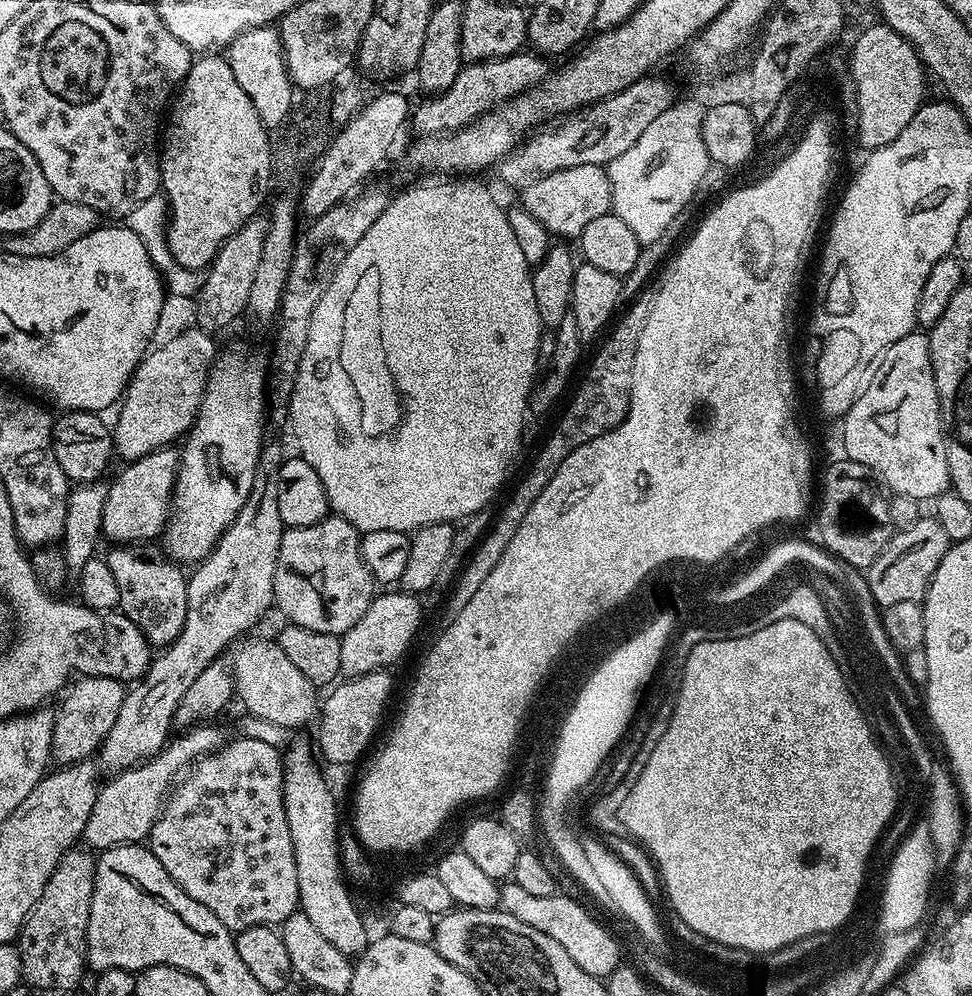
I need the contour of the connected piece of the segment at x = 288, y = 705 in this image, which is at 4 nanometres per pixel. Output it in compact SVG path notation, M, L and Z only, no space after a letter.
M252 640L237 650L234 659L234 692L251 715L278 722L278 726L286 726L290 730L296 730L311 720L313 723L318 716L317 685L311 684L306 674L302 674L302 670L298 670L298 666L286 658L279 643L273 641L271 644L268 640Z

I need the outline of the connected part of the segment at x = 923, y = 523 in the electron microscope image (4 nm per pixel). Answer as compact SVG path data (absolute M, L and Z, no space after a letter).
M921 518L918 522L914 522L914 526L899 529L893 535L891 542L884 547L879 558L866 570L869 592L877 605L881 609L886 609L894 606L894 602L923 601L925 594L928 592L930 582L934 578L942 558L948 553L949 547L950 541L946 530L942 530L942 526L934 518Z

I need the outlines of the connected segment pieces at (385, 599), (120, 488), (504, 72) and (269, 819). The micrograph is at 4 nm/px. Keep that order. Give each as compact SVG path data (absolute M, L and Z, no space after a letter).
M384 590L373 595L370 606L350 630L340 637L342 646L341 673L345 677L362 676L371 672L391 669L395 660L400 660L408 652L416 631L420 628L420 619L424 612L420 609L419 595L403 590Z
M175 447L159 448L138 460L125 463L124 469L113 478L112 484L107 485L108 494L106 506L102 512L102 526L104 527L103 535L107 539L109 536L113 545L152 542L168 527L170 513L174 508L176 476L180 472L180 460L181 453Z
M521 50L513 56L503 56L497 60L477 60L461 67L458 78L454 78L454 86L445 92L438 92L427 97L425 104L415 105L410 116L410 128L420 136L438 136L451 134L458 128L473 124L479 116L513 100L521 92L529 88L543 85L550 75L549 61L543 55L531 50Z
M235 739L230 741L229 744L227 741L216 751L209 752L207 756L202 756L195 761L191 771L175 785L174 791L169 795L164 811L156 819L150 837L150 847L154 858L158 858L158 862L162 862L166 874L170 874L173 882L183 892L190 894L190 898L194 898L194 902L202 902L202 906L209 908L228 927L228 931L233 934L246 930L250 926L262 926L263 924L280 926L284 923L284 920L295 914L300 907L298 862L294 856L294 842L290 836L290 822L286 816L286 806L284 805L284 762L281 749L266 746L266 742L258 742L257 740Z

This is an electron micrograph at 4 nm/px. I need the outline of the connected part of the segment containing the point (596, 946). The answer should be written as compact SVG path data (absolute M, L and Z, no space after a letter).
M508 882L501 887L500 902L503 911L509 912L518 922L526 922L526 926L534 926L534 930L542 930L542 934L554 938L586 974L597 978L607 978L615 968L621 967L620 944L579 904L568 896L557 894L550 898L541 898L539 894L529 894L515 882Z

